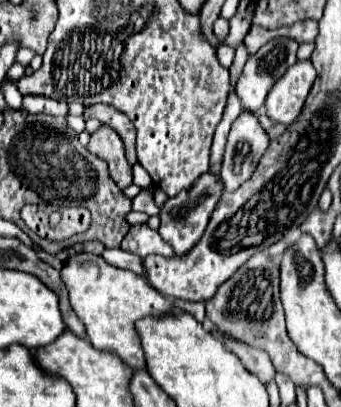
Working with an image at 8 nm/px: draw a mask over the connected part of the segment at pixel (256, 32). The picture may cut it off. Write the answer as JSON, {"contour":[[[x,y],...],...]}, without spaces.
{"contour":[[[253,24],[253,26],[251,26],[251,30],[249,30],[249,34],[245,36],[247,52],[249,52],[249,54],[257,52],[257,48],[261,48],[261,46],[263,46],[267,40],[271,40],[271,38],[275,38],[275,34],[273,34],[271,30],[265,30],[265,28],[261,28],[261,26]]]}

